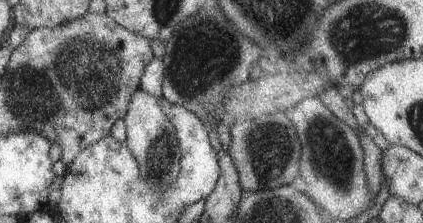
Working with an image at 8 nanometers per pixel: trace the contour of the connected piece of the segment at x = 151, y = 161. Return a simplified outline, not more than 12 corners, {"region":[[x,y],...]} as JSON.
{"region":[[135,90],[124,146],[156,194],[180,172],[178,130],[160,99]]}

